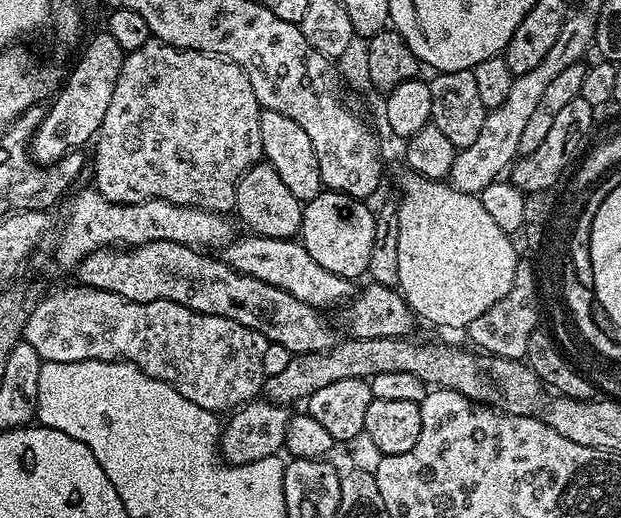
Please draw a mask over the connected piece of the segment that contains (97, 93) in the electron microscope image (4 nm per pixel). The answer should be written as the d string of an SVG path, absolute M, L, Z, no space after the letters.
M100 29L97 35L89 37L72 72L66 75L62 86L47 104L48 112L42 125L38 125L32 135L30 157L35 163L57 163L72 151L81 150L85 146L83 143L91 144L95 140L96 132L102 125L102 117L106 117L106 109L110 109L114 85L118 85L118 73L122 73L125 54L122 45L118 45L118 41L114 41L114 37L110 37L106 29Z

